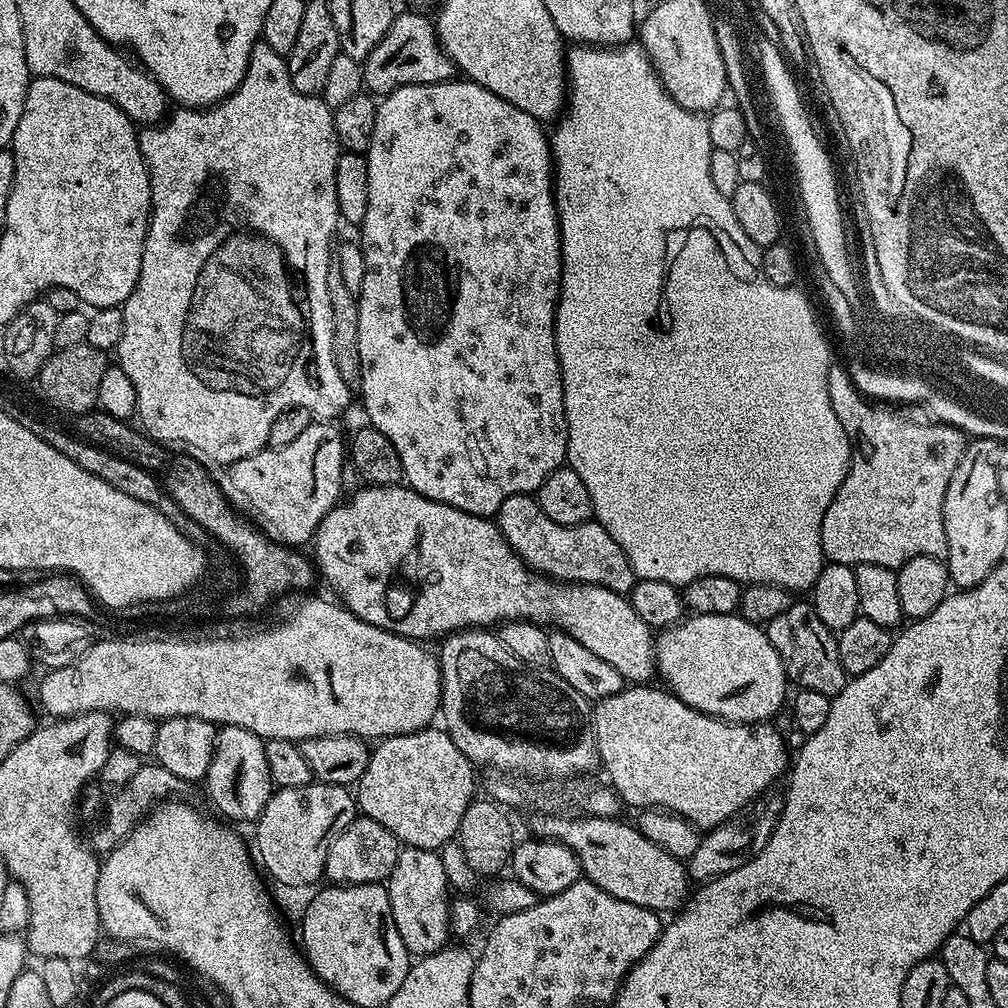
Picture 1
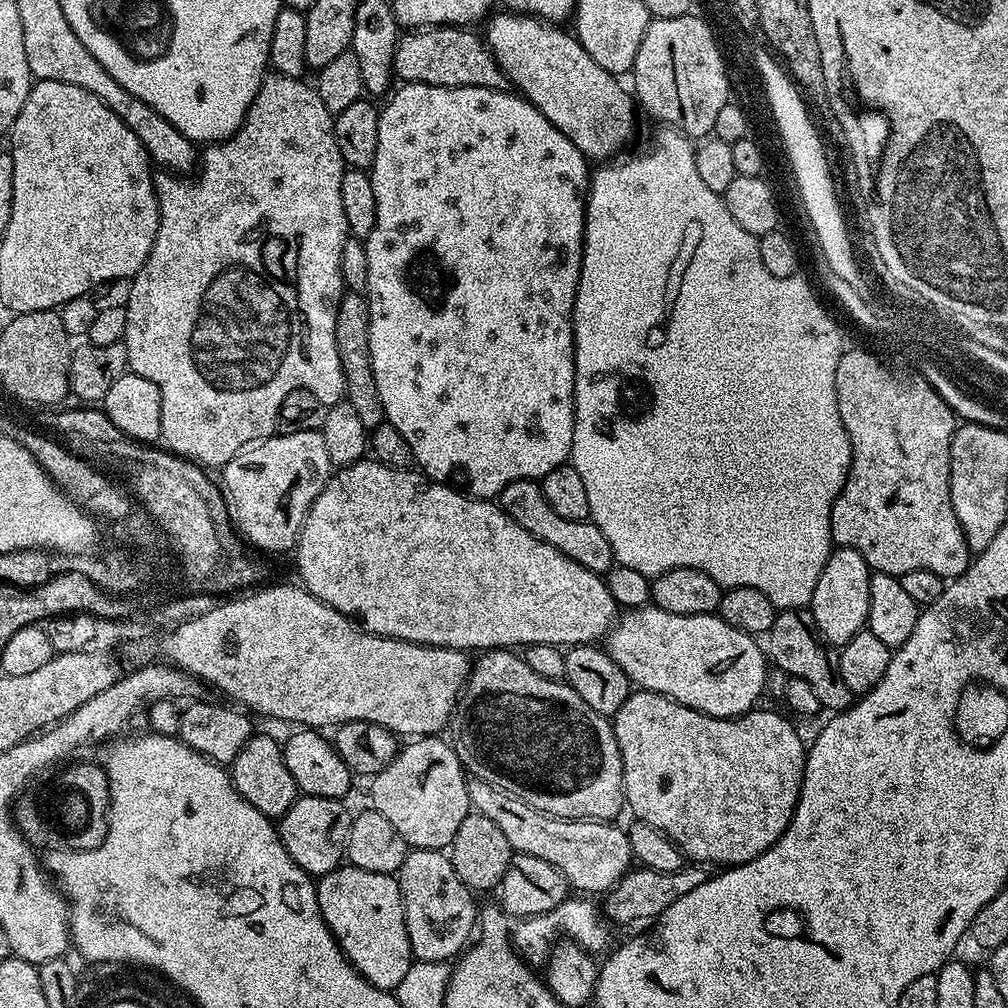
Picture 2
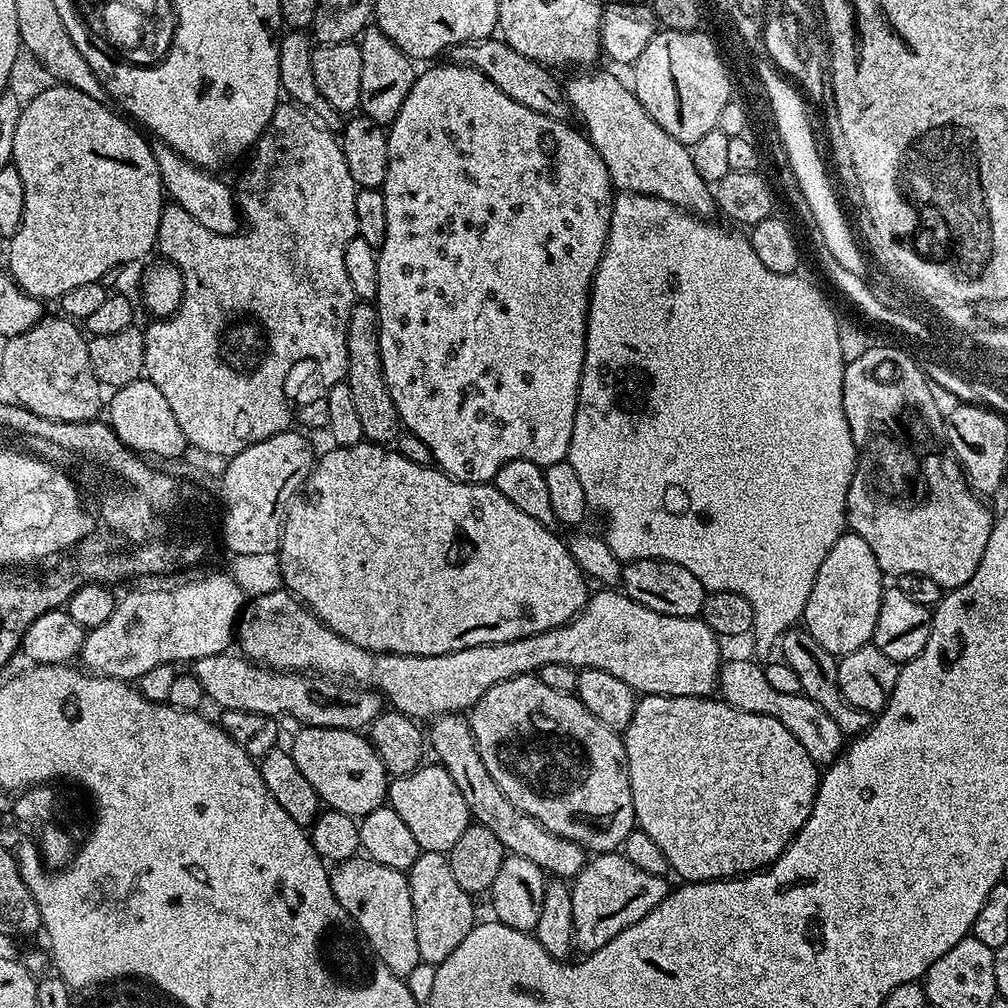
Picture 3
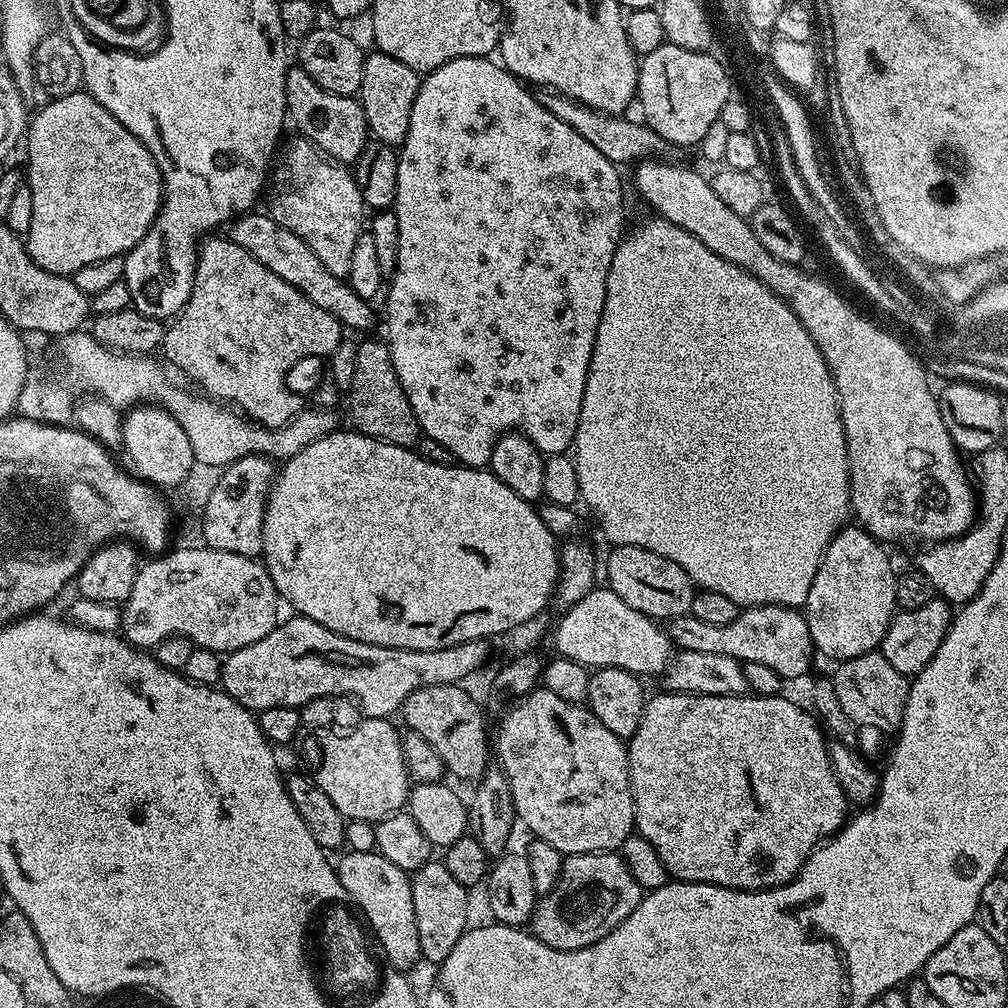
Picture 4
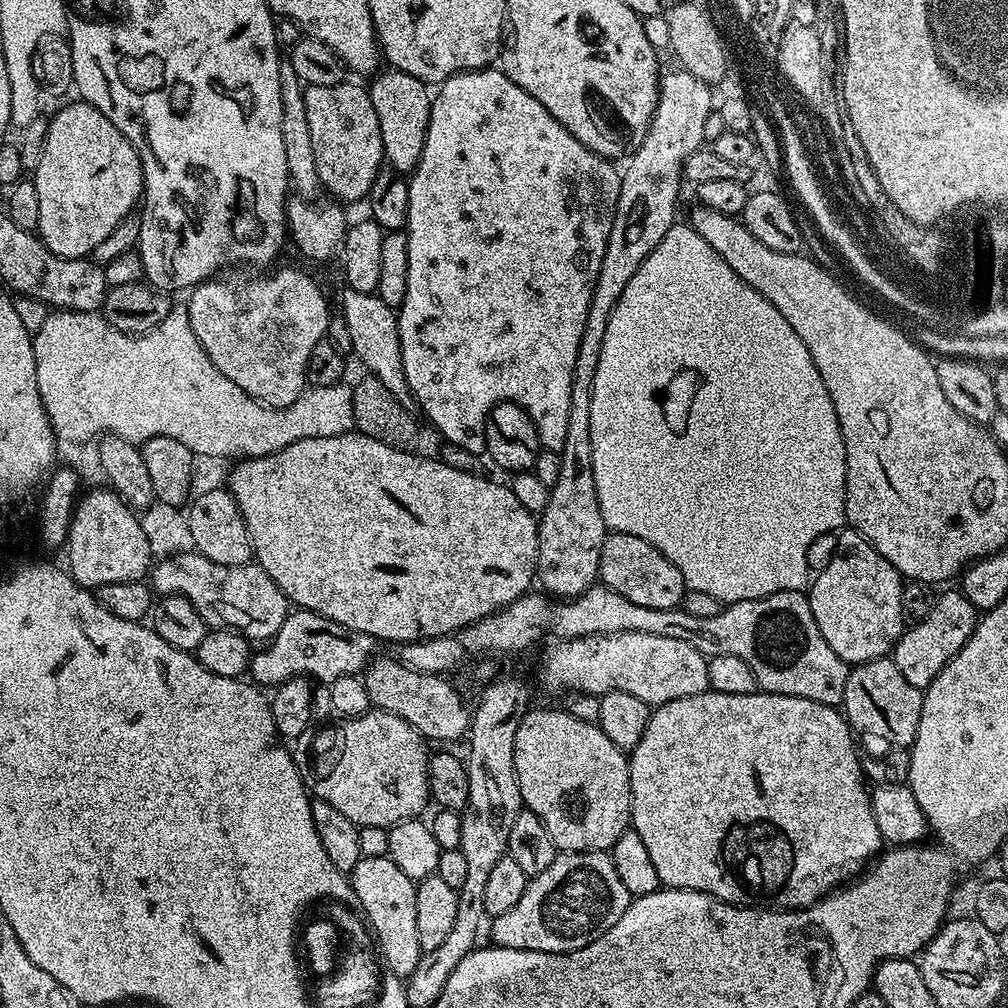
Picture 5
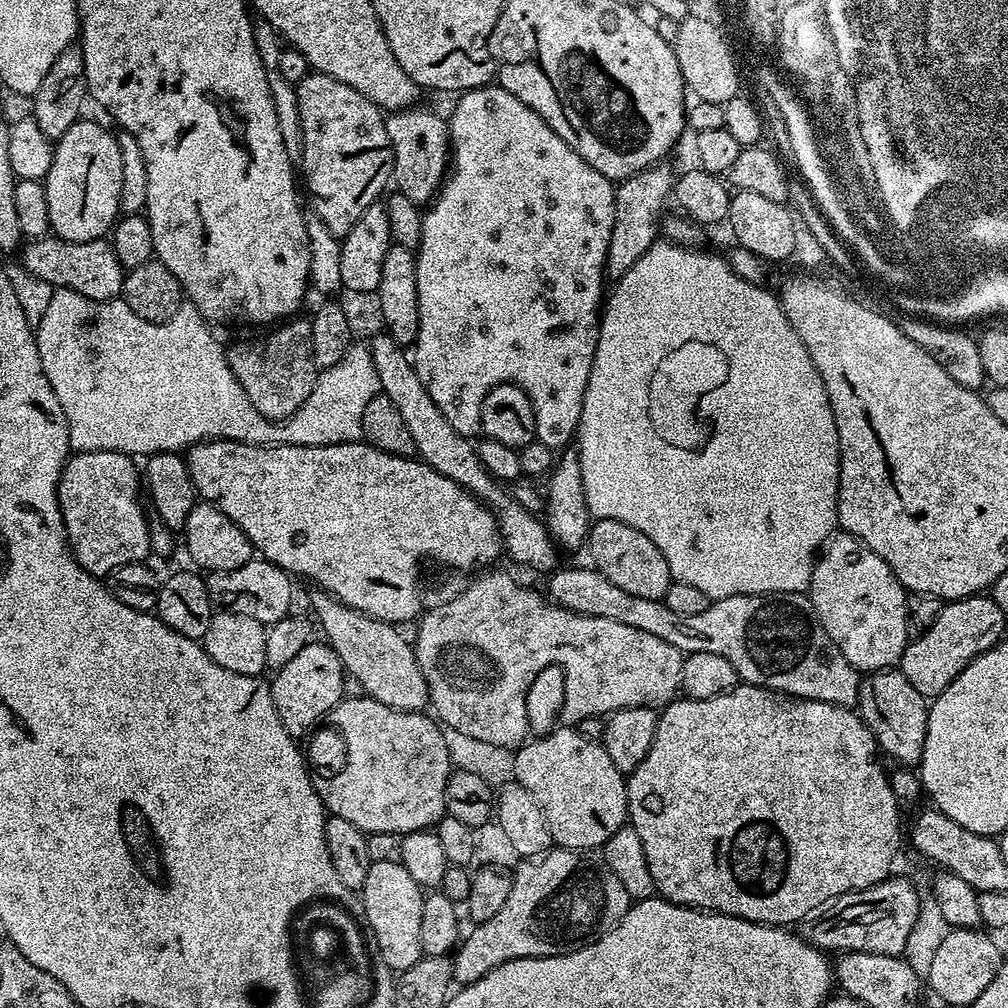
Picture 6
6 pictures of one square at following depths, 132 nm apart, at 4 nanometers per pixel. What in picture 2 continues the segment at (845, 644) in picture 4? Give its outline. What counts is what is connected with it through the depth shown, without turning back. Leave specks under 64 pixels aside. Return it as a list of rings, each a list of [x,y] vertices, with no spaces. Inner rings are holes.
[[[833,547],[826,566],[822,566],[822,574],[818,574],[818,586],[814,586],[814,594],[810,611],[816,631],[829,645],[843,646],[854,638],[854,634],[865,631],[870,610],[870,578],[873,569],[869,568],[866,558],[853,548]]]

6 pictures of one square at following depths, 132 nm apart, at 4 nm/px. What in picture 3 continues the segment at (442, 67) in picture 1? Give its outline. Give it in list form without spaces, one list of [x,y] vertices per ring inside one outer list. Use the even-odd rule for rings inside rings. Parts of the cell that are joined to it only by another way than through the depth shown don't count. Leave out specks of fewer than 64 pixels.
[[[502,38],[456,44],[450,50],[450,58],[453,63],[464,64],[486,74],[504,94],[513,98],[514,102],[529,106],[535,113],[546,114],[547,117],[563,121],[567,121],[571,115],[567,95],[561,84],[559,86],[554,80],[554,74],[545,65],[538,64],[514,50]]]

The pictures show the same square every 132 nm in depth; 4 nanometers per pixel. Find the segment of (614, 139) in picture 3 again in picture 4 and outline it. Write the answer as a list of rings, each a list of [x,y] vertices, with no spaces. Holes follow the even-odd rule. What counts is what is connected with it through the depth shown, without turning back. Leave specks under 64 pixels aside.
[[[648,158],[643,162],[635,165],[636,169],[636,188],[640,191],[640,196],[653,208],[655,215],[661,220],[668,221],[669,225],[674,228],[680,228],[687,235],[698,238],[698,242],[702,246],[706,246],[710,250],[714,250],[714,254],[718,254],[718,258],[726,258],[726,262],[734,262],[740,267],[745,268],[751,276],[758,278],[758,282],[762,282],[772,291],[775,296],[781,296],[790,306],[790,310],[794,310],[794,314],[802,322],[802,326],[806,326],[806,330],[810,334],[810,338],[814,338],[814,342],[818,346],[821,358],[826,362],[826,366],[832,372],[831,379],[836,383],[836,395],[840,398],[840,417],[842,418],[842,426],[846,434],[846,450],[848,451],[850,494],[852,495],[852,503],[850,505],[851,515],[854,517],[855,523],[863,528],[865,532],[875,536],[881,542],[889,542],[888,540],[928,540],[924,542],[939,542],[941,540],[953,540],[955,536],[961,536],[963,532],[967,532],[973,527],[978,515],[978,496],[974,491],[973,481],[970,479],[970,472],[964,469],[961,453],[958,451],[956,443],[952,440],[952,435],[948,433],[948,427],[942,422],[942,414],[940,413],[940,402],[937,393],[932,392],[930,385],[924,381],[926,368],[923,363],[903,344],[900,340],[895,340],[888,332],[883,332],[876,324],[871,324],[864,316],[859,316],[830,285],[824,280],[819,280],[816,276],[807,276],[803,272],[803,267],[787,264],[778,258],[774,258],[774,254],[770,254],[770,250],[766,250],[766,246],[762,246],[762,242],[758,242],[758,234],[754,234],[751,223],[745,217],[734,214],[734,210],[728,207],[718,199],[718,194],[714,194],[711,179],[707,175],[703,176],[700,172],[695,172],[692,168],[683,168],[680,162],[661,162],[656,158]]]

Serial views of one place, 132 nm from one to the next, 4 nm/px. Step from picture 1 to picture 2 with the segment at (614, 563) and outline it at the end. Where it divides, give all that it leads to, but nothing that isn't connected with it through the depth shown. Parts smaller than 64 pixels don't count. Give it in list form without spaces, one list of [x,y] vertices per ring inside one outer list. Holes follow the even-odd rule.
[[[537,481],[510,482],[510,486],[506,486],[500,491],[498,503],[507,516],[514,518],[514,522],[518,522],[518,526],[522,526],[522,530],[526,530],[530,534],[534,534],[534,538],[554,546],[554,550],[558,550],[562,554],[566,554],[566,558],[578,562],[578,566],[601,574],[612,571],[614,561],[610,542],[606,542],[606,534],[602,534],[602,530],[598,530],[598,526],[594,523],[561,518],[559,514],[554,514],[554,510],[550,510],[550,502],[546,502]]]

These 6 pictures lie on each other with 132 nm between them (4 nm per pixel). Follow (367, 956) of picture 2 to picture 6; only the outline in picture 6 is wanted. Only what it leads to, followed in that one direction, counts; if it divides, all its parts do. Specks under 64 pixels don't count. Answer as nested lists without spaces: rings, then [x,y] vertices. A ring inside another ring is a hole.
[[[393,858],[386,862],[372,862],[366,874],[366,882],[362,889],[362,899],[368,932],[376,942],[376,950],[380,954],[380,962],[399,974],[410,970],[414,962],[421,958],[418,929],[422,923],[422,902],[425,893],[418,882],[406,874],[399,859]]]

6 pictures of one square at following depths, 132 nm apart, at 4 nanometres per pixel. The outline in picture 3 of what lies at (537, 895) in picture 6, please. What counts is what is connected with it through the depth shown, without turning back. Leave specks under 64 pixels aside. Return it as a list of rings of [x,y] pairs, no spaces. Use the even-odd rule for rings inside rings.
[[[619,851],[593,855],[570,884],[576,927],[575,947],[587,954],[606,946],[614,934],[622,934],[626,926],[634,926],[634,922],[646,918],[646,914],[650,914],[658,902],[668,897],[668,882],[658,874],[646,874],[646,870],[634,866],[634,862],[630,862]]]

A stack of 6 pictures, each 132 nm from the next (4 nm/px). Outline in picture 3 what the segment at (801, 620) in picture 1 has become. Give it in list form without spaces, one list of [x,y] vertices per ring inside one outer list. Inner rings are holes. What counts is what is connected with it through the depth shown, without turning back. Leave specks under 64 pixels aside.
[[[800,626],[789,628],[780,637],[778,648],[779,651],[784,651],[782,653],[784,663],[790,666],[790,670],[794,670],[794,674],[798,674],[801,692],[814,702],[818,702],[818,706],[822,706],[822,710],[826,710],[826,714],[834,718],[838,730],[842,730],[845,737],[855,738],[872,727],[873,713],[858,710],[858,706],[846,702],[846,694],[842,694],[842,686],[838,686],[837,657],[832,656],[830,650],[825,650],[809,632],[805,632]]]

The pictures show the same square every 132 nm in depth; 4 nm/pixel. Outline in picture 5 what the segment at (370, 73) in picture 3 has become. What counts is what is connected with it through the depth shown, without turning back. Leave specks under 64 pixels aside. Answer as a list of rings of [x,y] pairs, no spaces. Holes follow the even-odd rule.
[[[381,71],[375,77],[377,80],[370,84],[370,102],[374,102],[374,114],[378,114],[378,130],[382,130],[382,150],[387,167],[401,174],[410,174],[416,168],[426,142],[432,96],[418,78],[405,72],[387,71]]]

